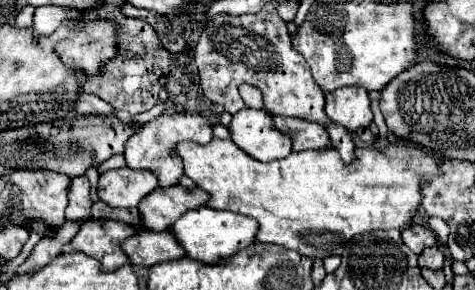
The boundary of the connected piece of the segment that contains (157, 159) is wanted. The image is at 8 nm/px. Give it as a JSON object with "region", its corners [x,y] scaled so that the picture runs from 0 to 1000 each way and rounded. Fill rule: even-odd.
{"region":[[[364,390],[364,397],[335,397],[331,410],[297,431],[280,472],[272,472],[263,500],[263,555],[276,583],[301,583],[331,603],[335,645],[360,645],[373,638],[373,624],[385,610],[385,562],[377,541],[360,541],[360,514],[389,479],[406,479],[415,493],[440,493],[448,479],[444,431],[432,403],[406,397],[406,390]]]}

